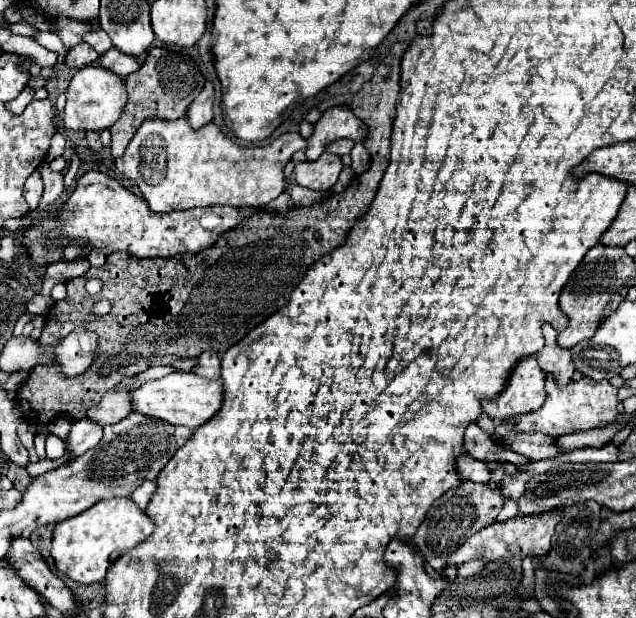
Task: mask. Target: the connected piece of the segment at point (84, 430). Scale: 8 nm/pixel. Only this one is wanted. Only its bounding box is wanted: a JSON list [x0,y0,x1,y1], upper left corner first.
[66,418,102,458]

